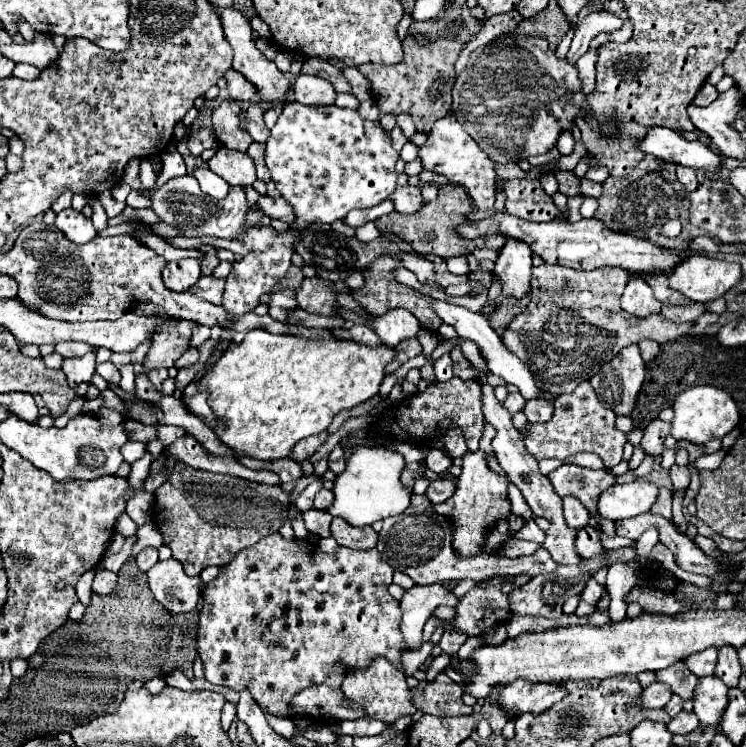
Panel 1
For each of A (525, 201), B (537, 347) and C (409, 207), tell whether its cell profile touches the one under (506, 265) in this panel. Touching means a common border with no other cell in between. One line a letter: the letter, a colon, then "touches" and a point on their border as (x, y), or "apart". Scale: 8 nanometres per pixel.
A: apart
B: touches (530, 279)
C: apart

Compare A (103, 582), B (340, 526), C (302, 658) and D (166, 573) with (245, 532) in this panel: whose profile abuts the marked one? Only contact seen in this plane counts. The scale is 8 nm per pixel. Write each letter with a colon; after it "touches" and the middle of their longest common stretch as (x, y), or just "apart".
A: apart
B: apart
C: touches (248, 546)
D: touches (183, 567)

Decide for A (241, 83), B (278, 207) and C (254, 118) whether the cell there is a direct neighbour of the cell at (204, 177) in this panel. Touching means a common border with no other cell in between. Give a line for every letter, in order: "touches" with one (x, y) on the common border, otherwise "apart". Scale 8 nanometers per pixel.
A: apart
B: apart
C: apart

